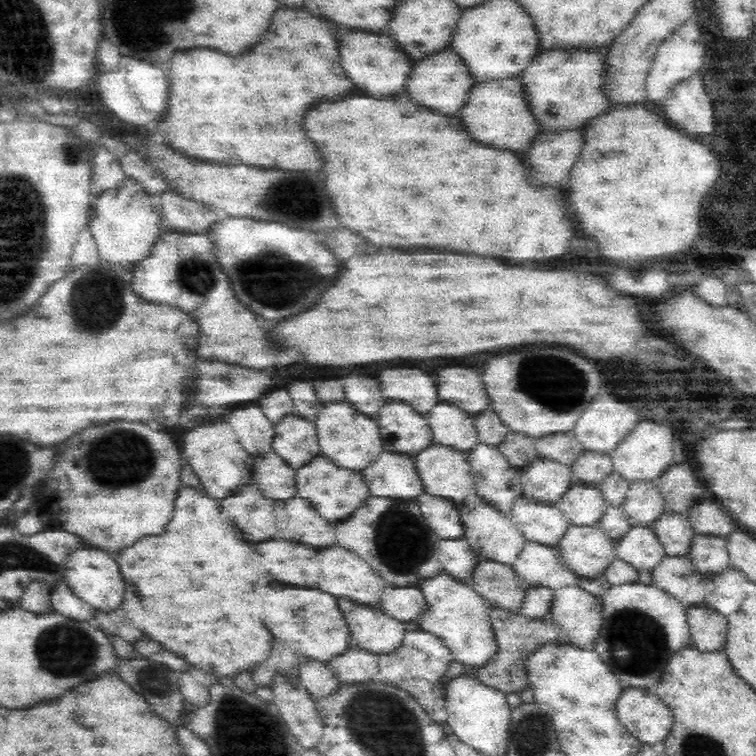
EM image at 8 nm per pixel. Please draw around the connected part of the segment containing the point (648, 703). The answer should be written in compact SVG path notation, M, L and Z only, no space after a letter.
M638 688L625 689L616 703L617 717L643 746L662 744L671 734L673 714L658 697Z

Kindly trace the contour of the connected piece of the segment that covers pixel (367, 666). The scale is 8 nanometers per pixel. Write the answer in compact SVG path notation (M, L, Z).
M355 646L336 656L327 665L342 683L372 679L377 673L376 655Z

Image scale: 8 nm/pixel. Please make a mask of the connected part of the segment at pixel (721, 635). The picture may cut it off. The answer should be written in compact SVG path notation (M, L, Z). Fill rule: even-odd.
M702 605L687 608L689 631L701 651L724 650L727 643L728 620L721 612Z

